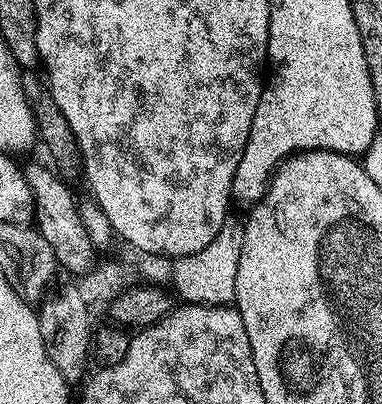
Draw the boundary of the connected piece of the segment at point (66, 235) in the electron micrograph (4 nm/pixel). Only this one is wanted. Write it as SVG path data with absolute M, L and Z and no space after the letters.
M31 165L22 172L35 204L34 228L38 229L41 235L45 235L49 247L53 247L56 262L62 268L64 265L69 272L75 273L74 275L90 272L97 261L95 259L97 247L89 239L89 233L85 231L76 198L71 198L71 191L67 187L68 182L54 168L46 169L43 165Z

